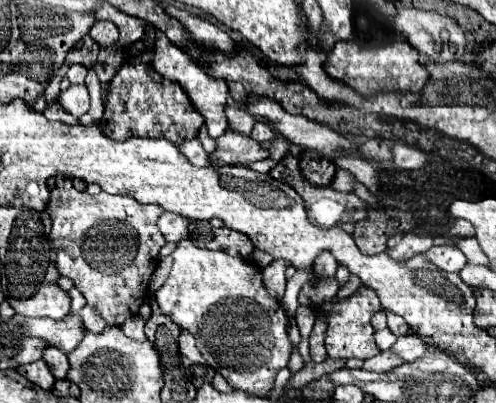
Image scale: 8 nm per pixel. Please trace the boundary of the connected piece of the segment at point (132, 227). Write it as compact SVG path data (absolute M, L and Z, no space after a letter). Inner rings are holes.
M57 175L55 179L57 185L51 191L47 213L53 219L51 241L57 247L57 269L61 275L73 279L75 287L83 293L87 303L93 305L109 325L123 325L129 317L135 317L139 313L139 307L145 301L149 279L159 261L159 249L165 245L165 239L157 227L157 219L163 213L163 207L141 205L133 197L109 195L105 191L101 191L99 195L89 195L87 191L81 193L71 185L69 177Z

